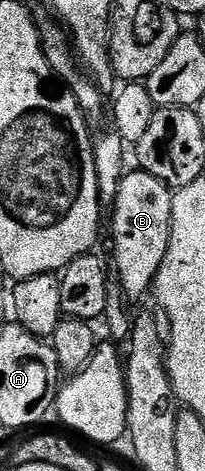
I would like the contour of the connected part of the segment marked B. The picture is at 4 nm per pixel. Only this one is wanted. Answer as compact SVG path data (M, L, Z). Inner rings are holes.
M133 168L122 178L117 196L111 203L113 210L113 266L121 281L120 293L126 299L141 298L153 289L163 256L167 256L169 233L173 223L174 191L164 186L145 170Z

